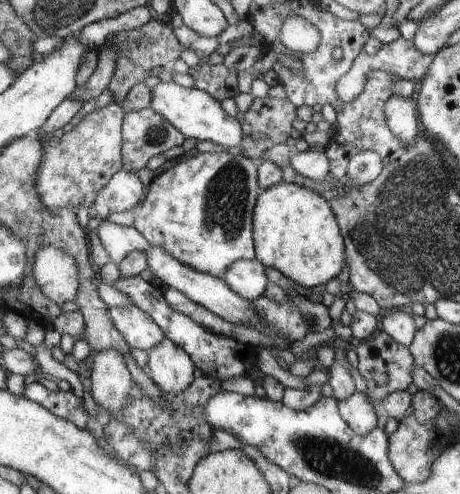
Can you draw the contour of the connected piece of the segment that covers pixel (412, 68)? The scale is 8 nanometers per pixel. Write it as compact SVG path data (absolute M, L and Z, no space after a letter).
M400 38L396 41L384 44L378 53L366 57L364 71L382 70L392 73L398 78L421 82L432 65L435 55L424 55L420 49L416 49L413 40Z

